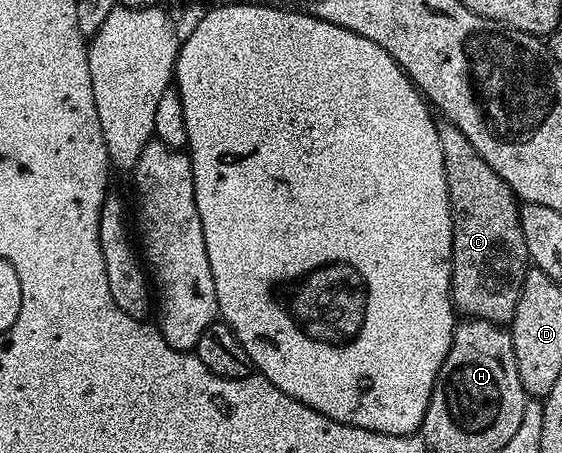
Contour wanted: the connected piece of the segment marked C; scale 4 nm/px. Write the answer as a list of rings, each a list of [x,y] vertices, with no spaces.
[[[444,122],[438,127],[438,138],[442,142],[442,158],[446,170],[448,201],[452,211],[452,302],[457,313],[473,320],[489,320],[504,326],[516,312],[518,298],[522,294],[524,279],[530,267],[526,238],[522,234],[520,204],[490,166],[470,146],[470,138],[458,130],[458,126]]]

